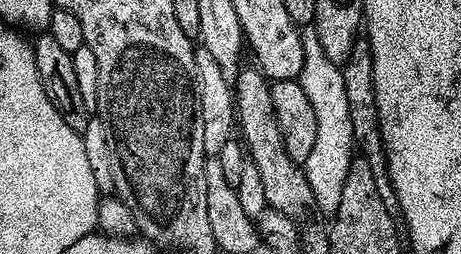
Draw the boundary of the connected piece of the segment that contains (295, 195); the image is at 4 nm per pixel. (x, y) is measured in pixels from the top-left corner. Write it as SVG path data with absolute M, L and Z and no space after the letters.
M241 66L234 80L234 96L238 135L246 148L247 158L254 165L254 169L258 169L268 206L289 215L294 221L299 220L303 211L311 212L315 208L314 192L310 190L310 181L306 181L303 166L295 163L290 153L286 153L286 145L282 145L282 131L278 129L278 117L274 117L274 101L269 80L264 78L259 67Z

